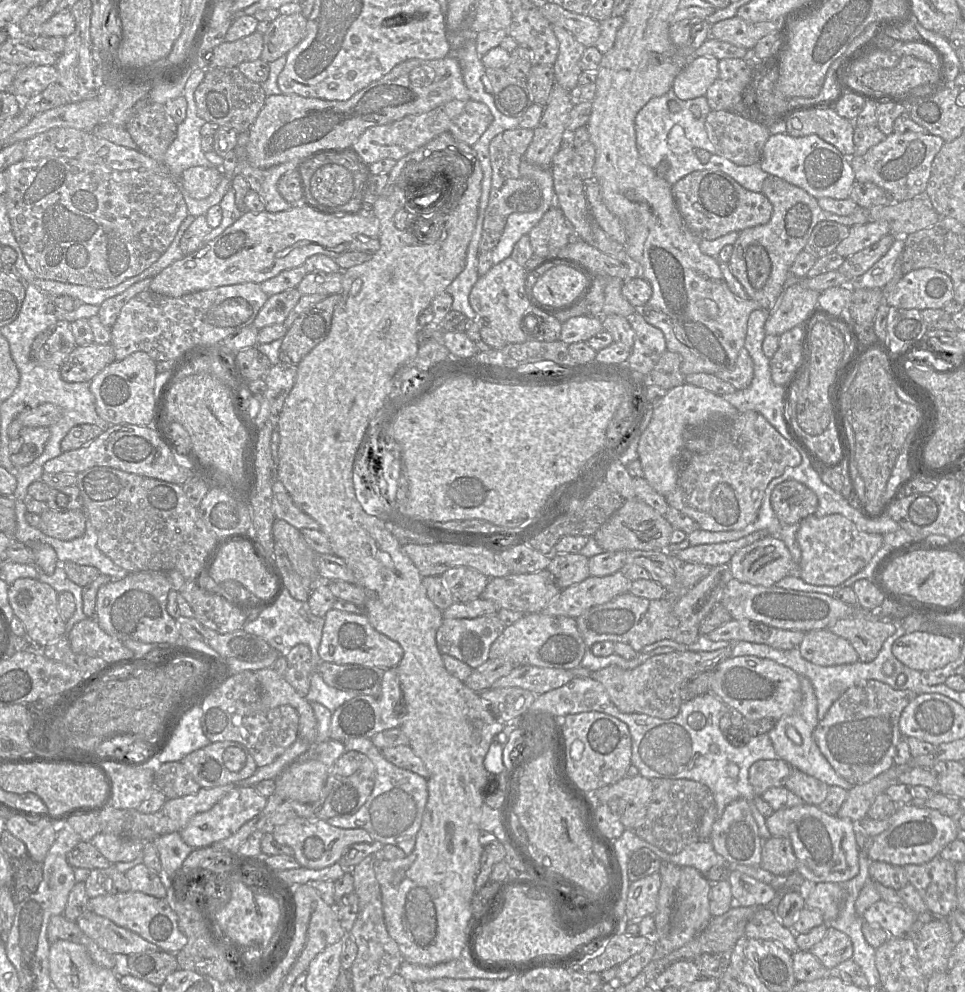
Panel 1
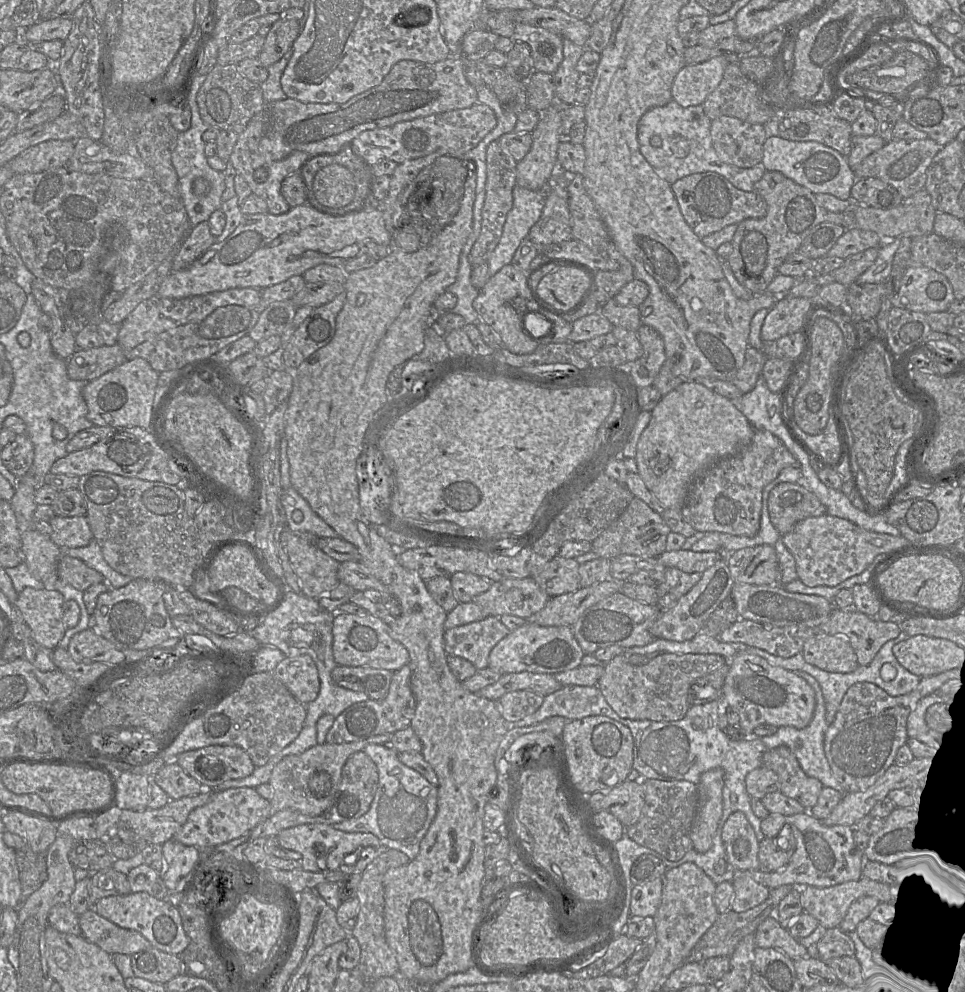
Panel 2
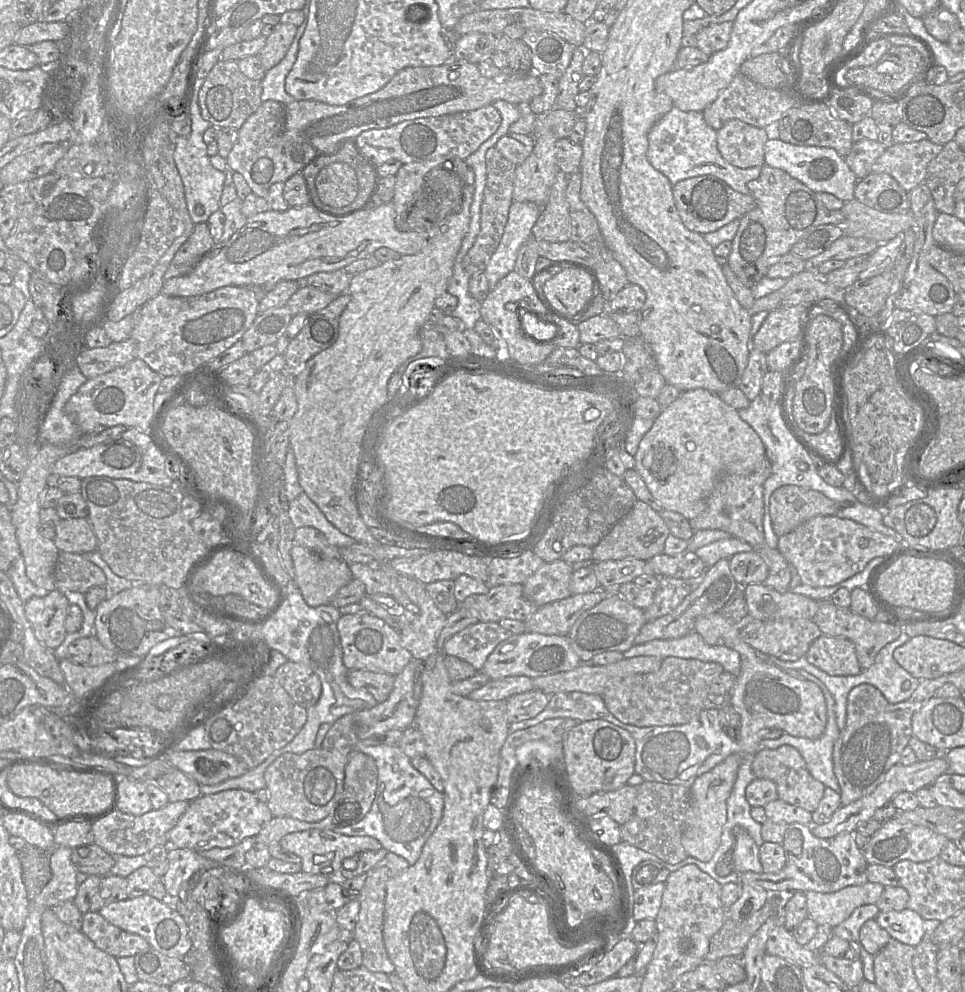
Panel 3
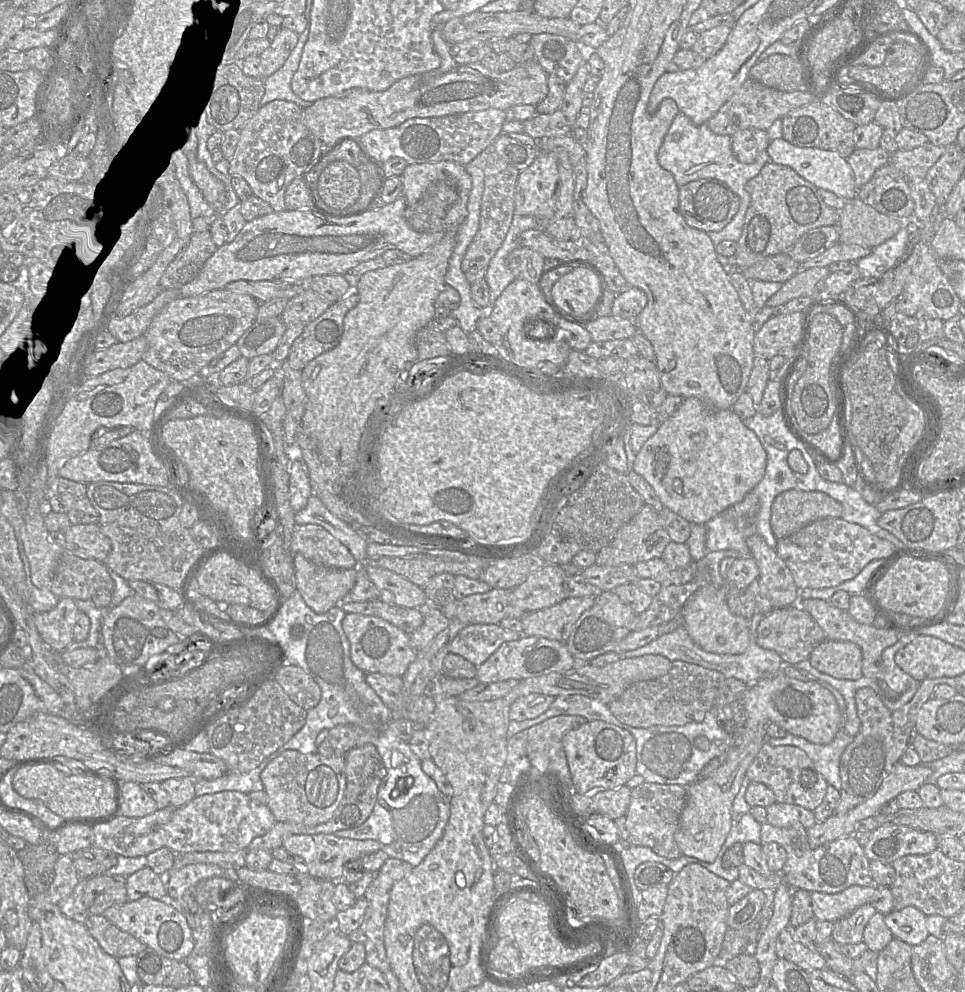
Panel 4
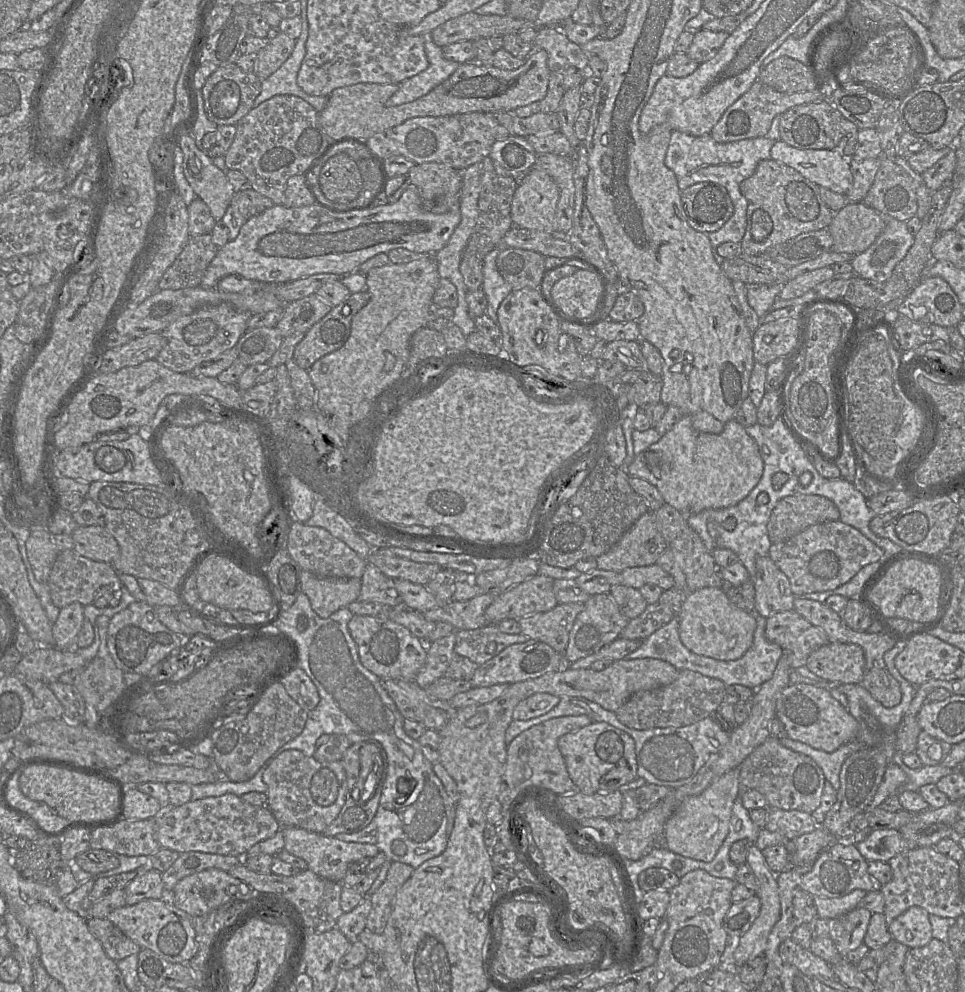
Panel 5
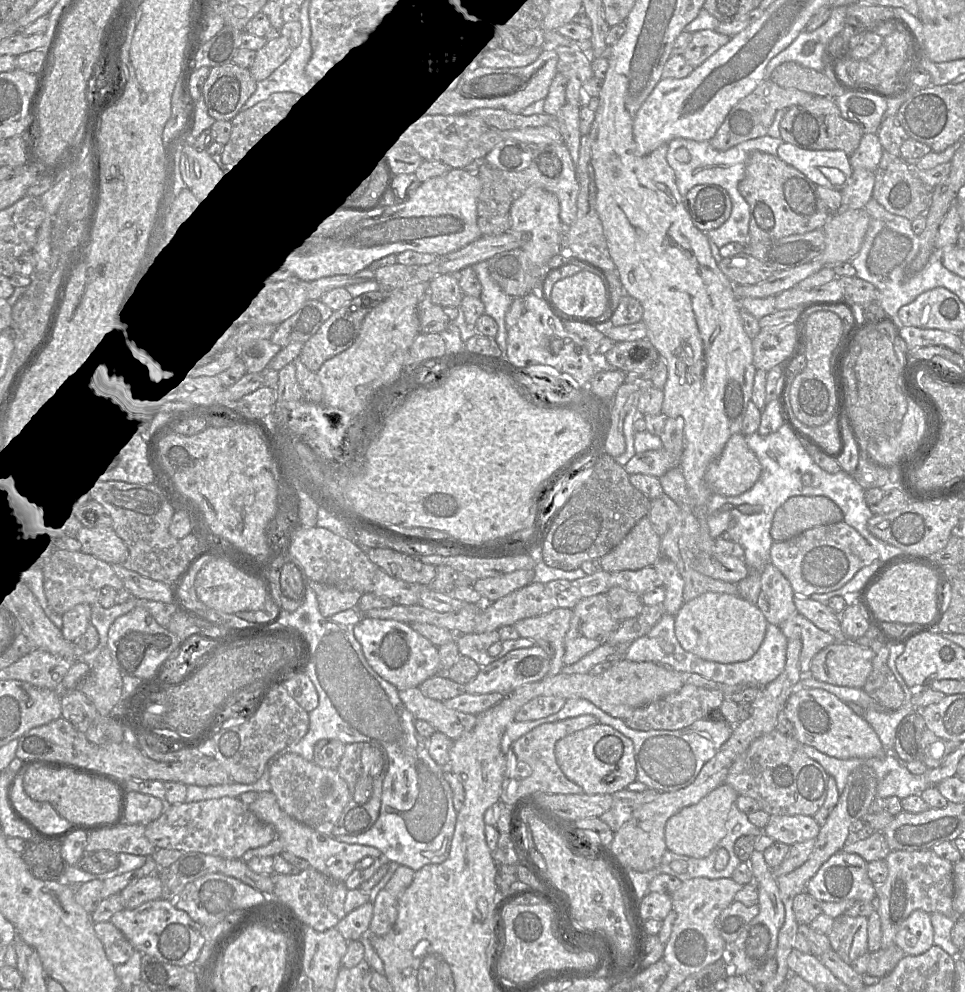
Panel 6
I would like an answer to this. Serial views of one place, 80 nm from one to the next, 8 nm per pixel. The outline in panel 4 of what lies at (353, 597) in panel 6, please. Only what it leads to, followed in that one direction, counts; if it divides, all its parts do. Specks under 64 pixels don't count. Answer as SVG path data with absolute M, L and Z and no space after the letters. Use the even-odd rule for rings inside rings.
M300 553L293 555L293 566L298 592L306 605L318 614L339 605L356 583L356 568L326 567L311 562Z

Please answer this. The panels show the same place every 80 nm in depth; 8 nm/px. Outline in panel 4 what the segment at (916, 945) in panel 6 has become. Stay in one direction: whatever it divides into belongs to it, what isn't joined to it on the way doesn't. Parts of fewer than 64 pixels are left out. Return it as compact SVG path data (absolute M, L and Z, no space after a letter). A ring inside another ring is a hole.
M914 906L891 911L885 915L884 922L894 937L911 946L921 944L929 936L926 915Z

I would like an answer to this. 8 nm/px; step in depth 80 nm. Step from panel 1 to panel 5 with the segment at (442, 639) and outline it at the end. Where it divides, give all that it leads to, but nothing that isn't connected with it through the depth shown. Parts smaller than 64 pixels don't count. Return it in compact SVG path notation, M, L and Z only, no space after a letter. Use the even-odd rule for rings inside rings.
M489 624L473 630L456 630L454 652L477 665L482 665L507 646L523 643L529 639L521 632L507 634L501 632L497 624Z

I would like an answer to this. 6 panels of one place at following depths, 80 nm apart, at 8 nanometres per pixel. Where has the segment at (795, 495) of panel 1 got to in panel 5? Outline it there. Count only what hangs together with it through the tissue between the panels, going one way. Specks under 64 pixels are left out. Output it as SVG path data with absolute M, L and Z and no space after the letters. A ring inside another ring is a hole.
M815 494L785 496L772 511L767 524L772 543L785 541L807 527L828 521L836 521L840 512L827 497Z

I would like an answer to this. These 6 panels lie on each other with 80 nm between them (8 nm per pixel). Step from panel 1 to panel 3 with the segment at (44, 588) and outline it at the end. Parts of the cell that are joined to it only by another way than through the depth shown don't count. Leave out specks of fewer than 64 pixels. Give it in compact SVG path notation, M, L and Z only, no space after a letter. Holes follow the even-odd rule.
M56 589L49 592L44 597L33 597L24 603L25 616L31 624L36 638L51 650L55 650L58 646L60 646L67 635L64 622L69 606L70 603L64 594Z

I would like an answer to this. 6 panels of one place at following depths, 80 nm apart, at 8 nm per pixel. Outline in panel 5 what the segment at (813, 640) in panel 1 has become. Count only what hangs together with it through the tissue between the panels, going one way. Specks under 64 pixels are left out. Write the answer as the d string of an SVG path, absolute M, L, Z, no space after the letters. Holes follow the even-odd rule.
M829 641L811 653L806 666L815 675L827 681L861 683L865 655L859 645Z

